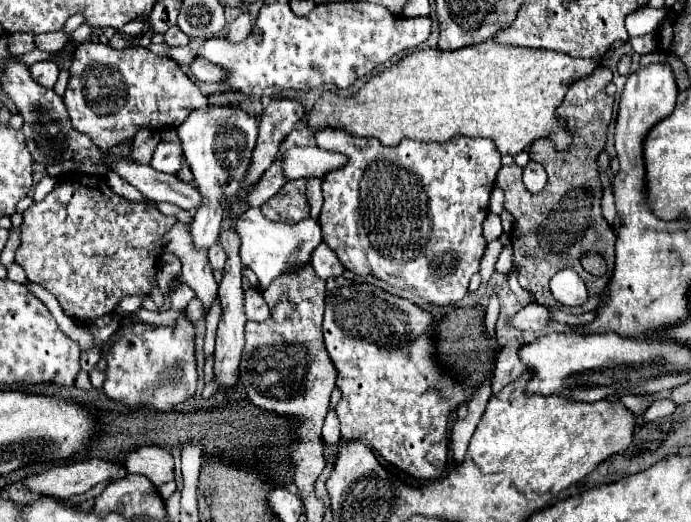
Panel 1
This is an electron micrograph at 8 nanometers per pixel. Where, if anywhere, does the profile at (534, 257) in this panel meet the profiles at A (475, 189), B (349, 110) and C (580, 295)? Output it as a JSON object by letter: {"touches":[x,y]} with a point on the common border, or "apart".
{"A":{"touches":[496,174]},"B":{"touches":[559,118]},"C":{"touches":[559,271]}}

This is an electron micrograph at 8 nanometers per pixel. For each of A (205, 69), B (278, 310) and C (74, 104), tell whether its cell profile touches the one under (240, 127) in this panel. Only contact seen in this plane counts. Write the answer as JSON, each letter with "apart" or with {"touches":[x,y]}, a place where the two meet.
{"A":"apart","B":"apart","C":{"touches":[189,114]}}

